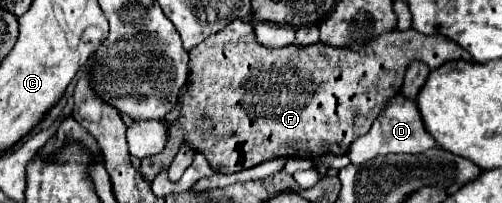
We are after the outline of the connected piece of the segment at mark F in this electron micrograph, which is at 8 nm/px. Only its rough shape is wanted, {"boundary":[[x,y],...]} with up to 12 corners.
{"boundary":[[229,23],[189,51],[183,139],[217,173],[345,155],[443,35],[269,49]]}

